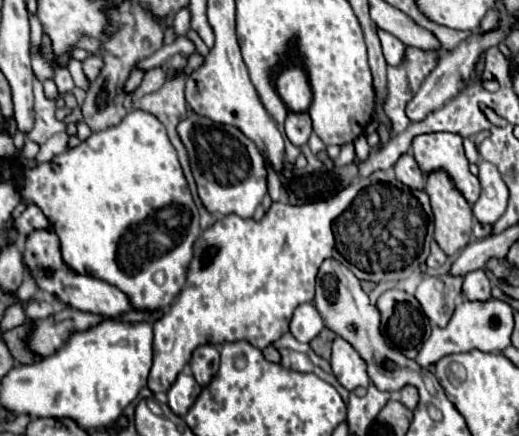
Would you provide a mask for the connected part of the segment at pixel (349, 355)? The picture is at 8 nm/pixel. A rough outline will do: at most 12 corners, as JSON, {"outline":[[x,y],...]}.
{"outline":[[343,338],[333,342],[331,368],[347,390],[367,388],[367,362]]}

